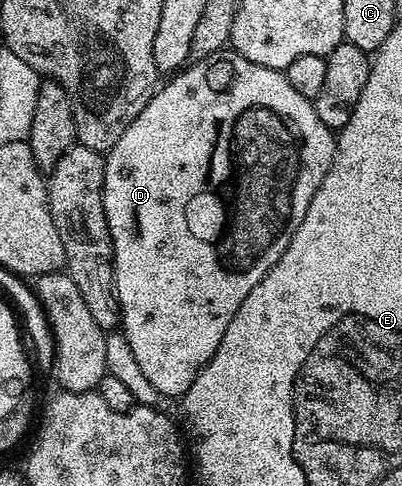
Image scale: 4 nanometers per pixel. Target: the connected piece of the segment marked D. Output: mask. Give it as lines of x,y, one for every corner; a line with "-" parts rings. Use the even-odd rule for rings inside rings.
234,51
214,53
188,64
168,81
171,82
164,89
162,86
152,93
145,111
141,111
141,115
133,119
133,123
119,136
111,152
106,154
103,167
103,206
115,256
115,297
119,301
121,332
129,347
133,347
133,356
141,366
141,372
149,378
149,383
153,383
153,387
157,387
164,398
179,399
189,391
195,376
207,366
209,359
217,351
231,317
239,310
239,304
243,302
245,295
249,295
249,291
257,287
260,279
275,266
277,259
281,259
285,247
289,247
297,227
301,227
301,219
305,219
305,211
309,211
313,195
317,195
317,187
321,187
325,175
331,170
331,164
335,162
337,137
333,130
321,123
321,119
317,119
313,102
289,87
286,72
261,67

